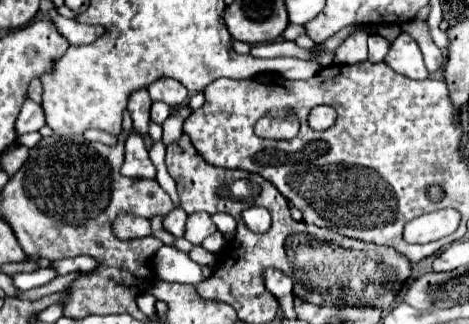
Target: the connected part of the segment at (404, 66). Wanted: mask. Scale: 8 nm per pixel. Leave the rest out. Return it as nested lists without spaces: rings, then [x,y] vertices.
[[[401,33],[392,41],[384,61],[391,67],[395,67],[397,73],[403,73],[407,77],[413,77],[413,79],[429,77],[420,47],[407,33]]]

